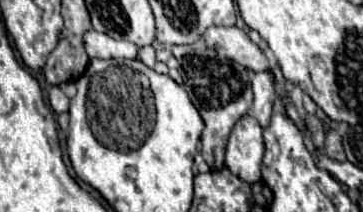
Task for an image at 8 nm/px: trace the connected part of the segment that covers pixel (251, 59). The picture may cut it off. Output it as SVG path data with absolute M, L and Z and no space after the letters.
M236 26L208 28L204 42L210 48L214 48L218 52L218 56L226 56L252 72L272 70L272 64L270 64L268 56L262 52L262 48L256 42L252 42L250 36Z

